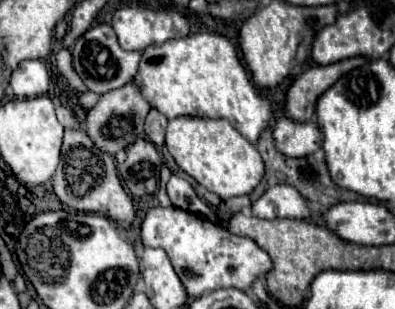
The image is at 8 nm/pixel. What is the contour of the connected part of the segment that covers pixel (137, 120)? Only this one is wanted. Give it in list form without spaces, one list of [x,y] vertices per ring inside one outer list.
[[[128,84],[128,86],[122,86],[120,90],[112,90],[112,92],[108,92],[108,94],[104,94],[100,100],[98,100],[98,104],[90,110],[90,116],[88,116],[88,120],[84,120],[84,122],[78,122],[76,118],[74,118],[74,114],[72,114],[72,110],[68,110],[68,108],[64,108],[64,106],[58,106],[56,108],[56,116],[58,116],[58,120],[60,120],[60,124],[64,126],[64,128],[82,128],[82,130],[86,130],[88,134],[90,134],[90,138],[92,138],[92,142],[100,148],[100,150],[104,150],[104,152],[108,152],[108,154],[116,154],[120,148],[128,148],[136,138],[142,138],[144,136],[144,118],[146,118],[146,114],[150,112],[150,104],[148,104],[148,100],[142,96],[142,92],[140,92],[140,86],[136,84]]]

